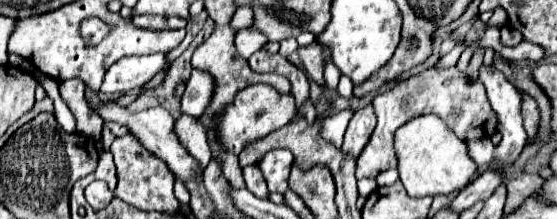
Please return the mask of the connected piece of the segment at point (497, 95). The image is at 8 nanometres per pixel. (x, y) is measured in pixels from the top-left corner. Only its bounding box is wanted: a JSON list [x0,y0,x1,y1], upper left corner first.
[466,67,526,165]

